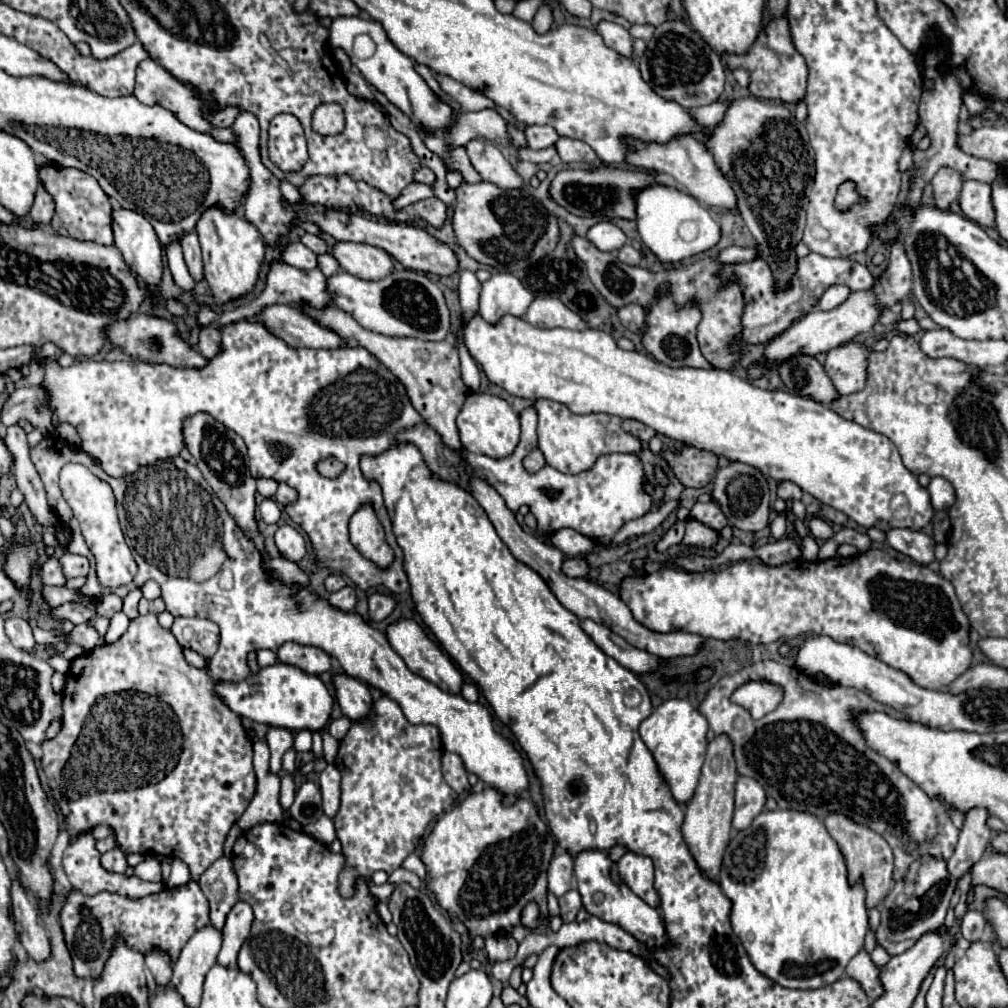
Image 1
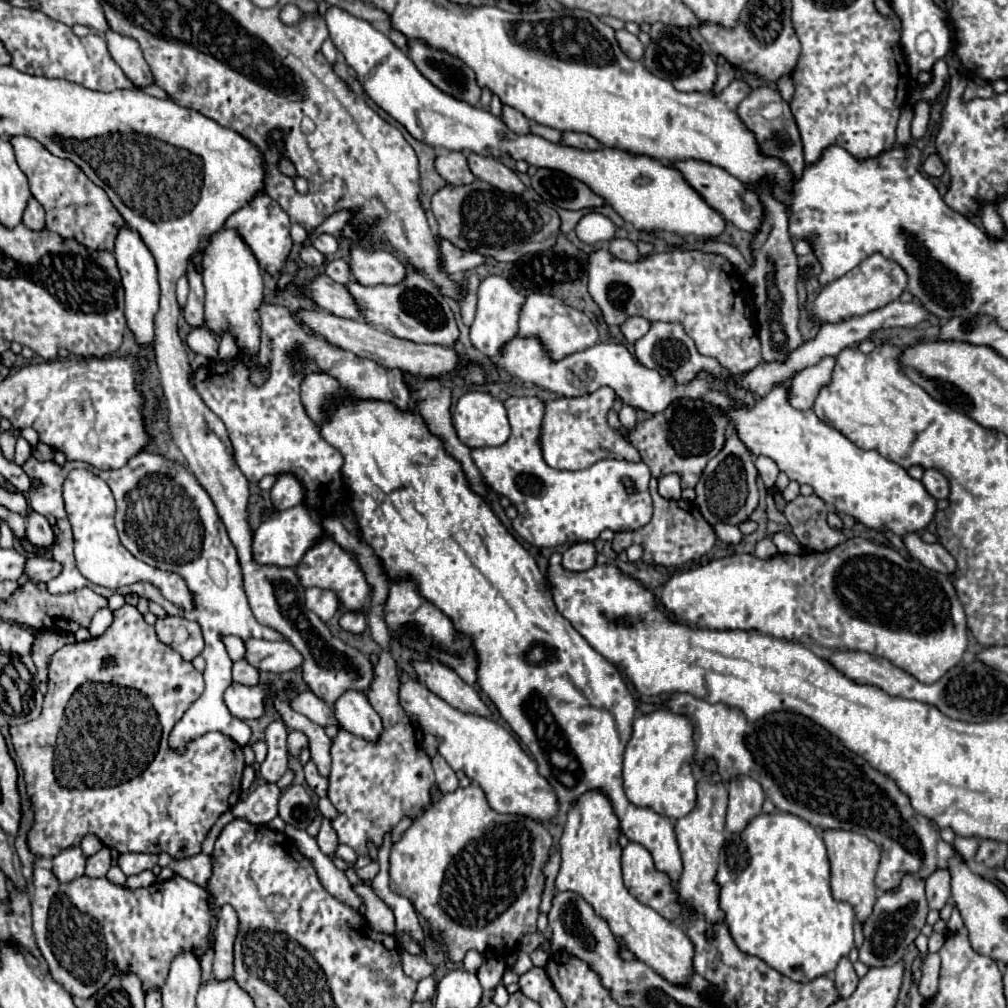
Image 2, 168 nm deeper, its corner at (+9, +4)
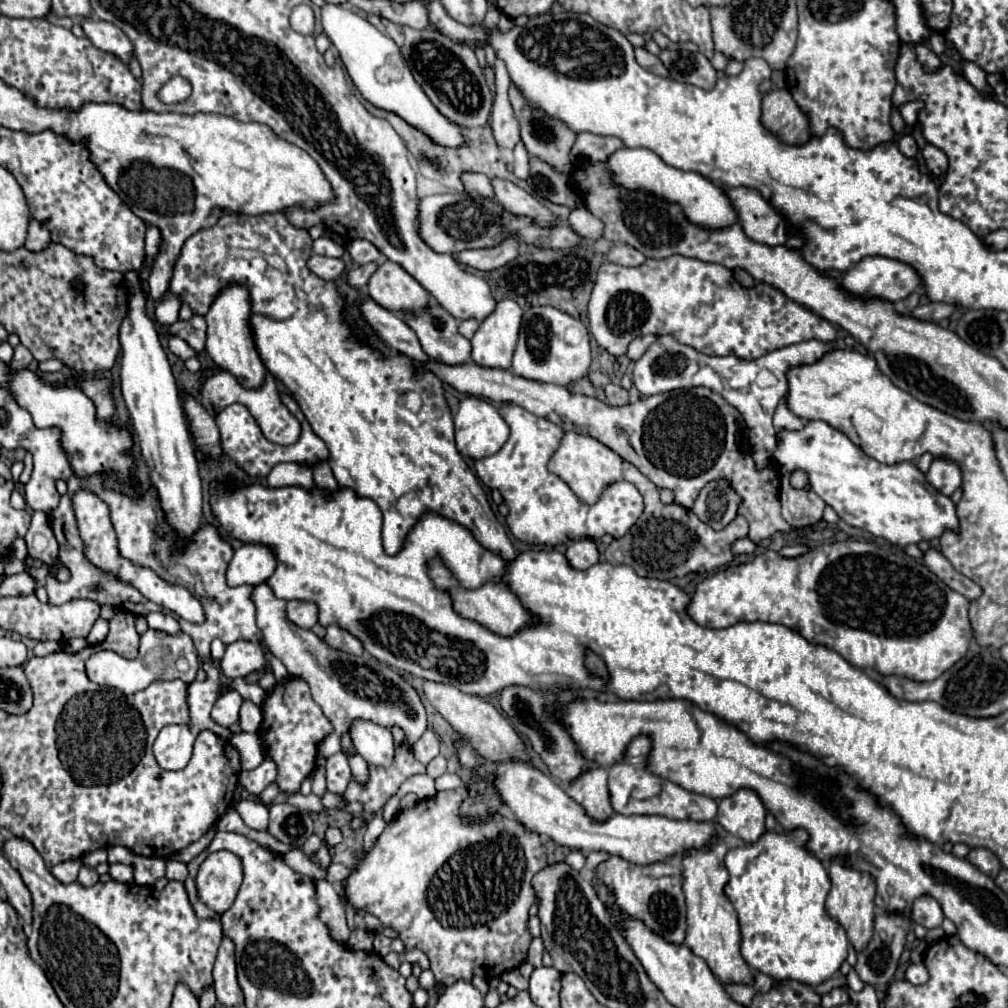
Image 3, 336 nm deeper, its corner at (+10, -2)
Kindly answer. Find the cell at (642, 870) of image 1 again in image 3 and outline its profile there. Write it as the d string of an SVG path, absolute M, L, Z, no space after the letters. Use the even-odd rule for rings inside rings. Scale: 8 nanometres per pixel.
M611 856L593 872L593 884L599 898L609 906L611 902L629 916L643 920L653 932L673 944L685 940L685 898L681 896L681 858L665 858L663 864L639 866L621 856ZM663 868L663 870L661 870ZM659 876L659 878L657 878Z

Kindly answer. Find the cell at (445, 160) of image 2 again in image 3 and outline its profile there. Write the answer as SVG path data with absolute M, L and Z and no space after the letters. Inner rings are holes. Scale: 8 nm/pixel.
M463 172L463 174L461 174L461 182L463 182L463 186L465 186L467 192L475 190L475 192L479 192L481 196L493 198L493 188L491 188L489 178L487 178L485 174L479 174L479 172Z

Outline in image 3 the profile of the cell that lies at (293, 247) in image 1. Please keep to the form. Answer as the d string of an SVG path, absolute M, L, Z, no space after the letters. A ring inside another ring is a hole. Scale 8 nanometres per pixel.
M313 254L307 260L307 266L313 274L317 274L323 280L335 280L345 268L341 258L327 258L327 256L317 256L317 254Z

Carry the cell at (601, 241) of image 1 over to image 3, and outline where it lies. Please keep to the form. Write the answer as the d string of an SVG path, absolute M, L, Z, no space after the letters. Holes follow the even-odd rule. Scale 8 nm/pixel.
M575 208L569 216L569 226L585 240L597 242L603 238L603 222L595 218L587 208Z

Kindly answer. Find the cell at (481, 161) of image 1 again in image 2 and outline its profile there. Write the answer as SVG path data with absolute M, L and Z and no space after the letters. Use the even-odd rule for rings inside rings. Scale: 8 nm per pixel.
M470 154L468 166L470 166L470 170L476 178L488 182L490 186L494 186L498 190L506 190L506 192L512 192L512 194L522 194L526 190L526 186L516 176L516 172L512 172L510 168L506 168L500 160L492 158L492 156Z

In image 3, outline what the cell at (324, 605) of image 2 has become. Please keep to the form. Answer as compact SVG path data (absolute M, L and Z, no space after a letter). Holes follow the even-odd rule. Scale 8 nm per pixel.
M289 600L287 616L301 628L313 628L319 622L319 606L315 602L305 600Z

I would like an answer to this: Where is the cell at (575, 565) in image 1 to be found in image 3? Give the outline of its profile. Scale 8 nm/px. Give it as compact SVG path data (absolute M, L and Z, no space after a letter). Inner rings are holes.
M585 538L585 540L573 542L567 548L565 558L569 560L571 568L575 568L575 570L587 570L587 568L591 568L593 564L599 562L599 552L597 552L595 542L589 540L589 538Z

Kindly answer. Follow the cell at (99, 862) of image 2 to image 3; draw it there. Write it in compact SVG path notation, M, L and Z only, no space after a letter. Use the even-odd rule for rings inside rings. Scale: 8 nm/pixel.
M83 866L81 868L81 872L79 872L79 882L83 884L83 886L93 886L93 884L97 884L99 882L99 874L95 872L95 868L91 868L91 866Z

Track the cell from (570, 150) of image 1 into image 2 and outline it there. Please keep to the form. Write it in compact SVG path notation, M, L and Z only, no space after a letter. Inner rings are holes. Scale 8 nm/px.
M564 132L562 144L580 148L580 150L598 150L600 148L600 142L596 138L592 138L590 134L582 134L582 132Z

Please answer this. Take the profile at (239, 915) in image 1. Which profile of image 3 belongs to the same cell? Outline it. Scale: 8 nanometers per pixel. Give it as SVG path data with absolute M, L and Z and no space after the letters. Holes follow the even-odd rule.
M223 938L213 968L213 986L217 1000L225 1006L243 1006L243 992L235 974L235 944L231 938Z

